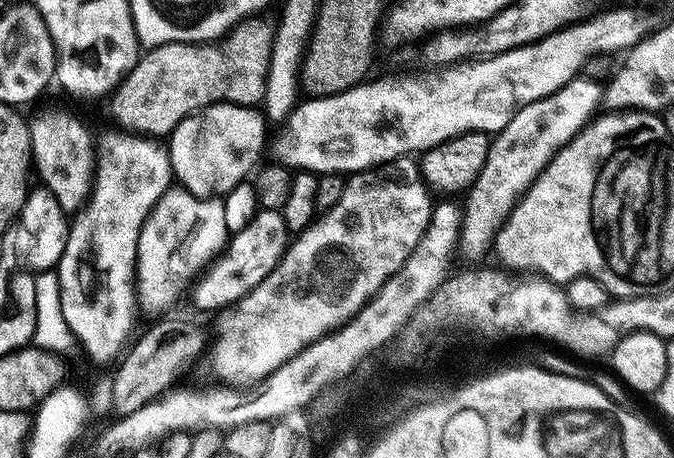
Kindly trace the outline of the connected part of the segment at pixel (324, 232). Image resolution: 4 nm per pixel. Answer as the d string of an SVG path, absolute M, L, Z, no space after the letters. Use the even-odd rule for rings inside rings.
M411 155L400 156L397 160L392 160L388 164L381 164L379 168L369 168L366 172L349 175L342 190L342 198L339 198L337 204L319 218L313 219L312 223L289 243L288 249L284 251L283 258L278 262L278 266L274 266L272 273L262 282L258 282L258 286L254 286L254 290L250 290L240 299L233 320L225 326L224 332L217 340L216 345L213 348L211 345L210 348L210 354L212 350L212 368L220 375L217 377L233 386L251 386L264 380L278 366L285 364L287 360L296 356L317 338L343 324L345 320L359 312L376 295L380 287L400 269L406 262L406 258L410 258L414 246L418 246L418 242L432 217L434 199L432 200L431 195L433 193L430 191L427 181L424 180L423 173L420 172L420 165Z

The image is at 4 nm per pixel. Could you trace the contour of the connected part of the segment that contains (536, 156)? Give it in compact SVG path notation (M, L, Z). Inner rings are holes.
M577 78L566 86L554 90L554 94L550 94L546 98L538 98L538 102L530 102L530 106L522 106L522 110L518 110L514 114L514 118L510 118L510 122L506 122L504 129L491 137L486 154L486 166L482 166L478 178L467 193L467 195L469 194L468 208L466 204L466 213L463 215L460 229L459 251L463 255L465 252L468 256L480 256L484 251L489 251L494 235L505 218L511 213L519 197L524 194L527 188L531 187L538 178L538 174L542 174L542 170L552 161L552 156L562 146L571 142L590 123L593 117L597 115L598 109L596 107L601 107L601 104L601 81Z

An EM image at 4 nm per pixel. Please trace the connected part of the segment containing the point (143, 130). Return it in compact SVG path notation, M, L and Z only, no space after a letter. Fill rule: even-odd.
M250 18L215 42L147 49L110 93L108 112L120 127L117 129L145 138L164 138L188 115L211 104L259 105L264 98L274 28L271 23L257 22Z

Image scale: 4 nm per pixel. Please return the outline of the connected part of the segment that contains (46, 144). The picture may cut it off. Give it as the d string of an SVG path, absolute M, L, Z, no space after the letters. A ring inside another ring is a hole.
M42 116L32 120L31 161L34 170L40 174L39 183L58 200L64 213L76 214L87 205L92 195L92 185L96 178L96 158L98 148L92 145L92 136L82 121L72 116Z

